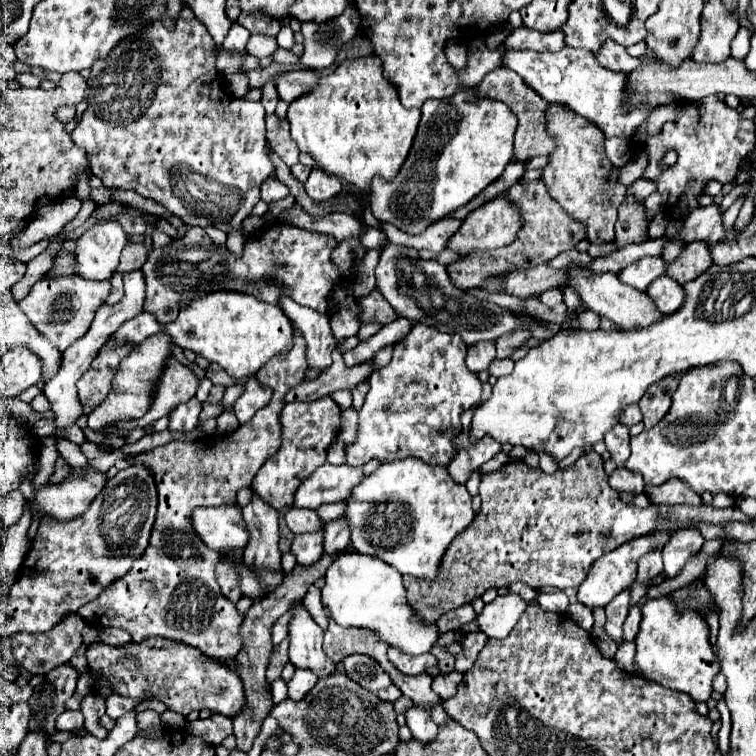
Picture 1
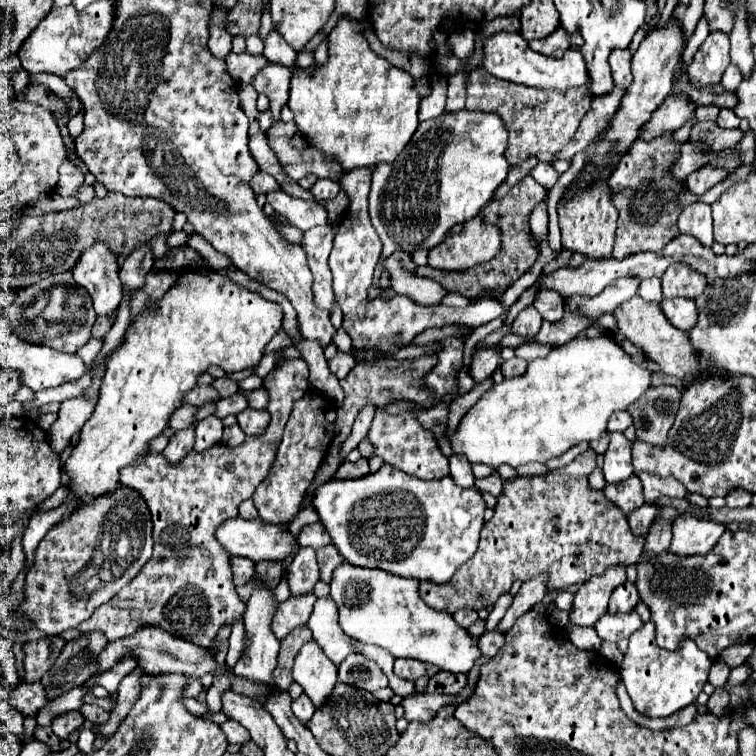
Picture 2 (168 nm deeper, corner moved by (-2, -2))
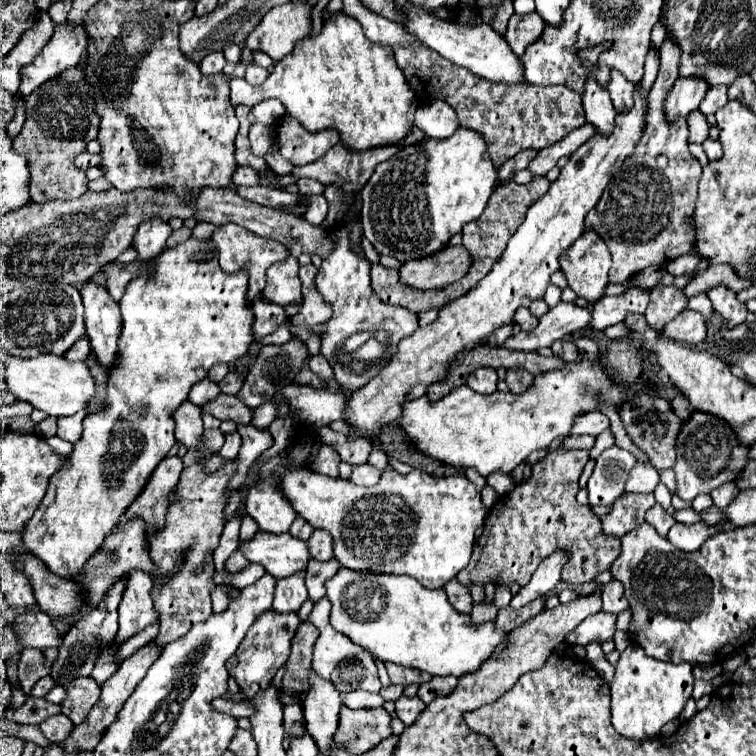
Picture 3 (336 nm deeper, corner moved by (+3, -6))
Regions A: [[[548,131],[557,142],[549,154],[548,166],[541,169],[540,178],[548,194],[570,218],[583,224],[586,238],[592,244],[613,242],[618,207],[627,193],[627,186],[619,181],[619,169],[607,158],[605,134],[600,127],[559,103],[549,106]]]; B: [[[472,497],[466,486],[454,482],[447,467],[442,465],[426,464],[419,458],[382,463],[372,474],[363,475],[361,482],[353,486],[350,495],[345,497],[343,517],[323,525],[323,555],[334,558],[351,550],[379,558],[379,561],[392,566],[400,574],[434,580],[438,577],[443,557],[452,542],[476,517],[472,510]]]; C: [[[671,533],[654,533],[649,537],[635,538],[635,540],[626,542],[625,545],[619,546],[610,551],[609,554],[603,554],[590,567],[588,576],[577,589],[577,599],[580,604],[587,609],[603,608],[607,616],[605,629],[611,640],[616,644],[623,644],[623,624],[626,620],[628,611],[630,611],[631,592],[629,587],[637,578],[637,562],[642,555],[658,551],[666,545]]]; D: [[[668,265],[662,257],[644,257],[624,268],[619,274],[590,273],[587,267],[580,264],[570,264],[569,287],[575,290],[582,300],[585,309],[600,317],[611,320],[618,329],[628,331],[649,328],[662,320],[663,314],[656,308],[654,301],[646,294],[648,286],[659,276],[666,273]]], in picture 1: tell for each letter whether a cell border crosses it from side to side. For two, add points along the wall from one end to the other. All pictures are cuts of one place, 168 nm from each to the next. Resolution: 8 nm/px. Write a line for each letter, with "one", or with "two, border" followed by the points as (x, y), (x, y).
A: one
B: two, border (343, 517), (349, 532), (350, 549)
C: two, border (628, 588), (622, 589), (602, 607)
D: two, border (617, 274), (621, 281), (636, 289), (645, 291)

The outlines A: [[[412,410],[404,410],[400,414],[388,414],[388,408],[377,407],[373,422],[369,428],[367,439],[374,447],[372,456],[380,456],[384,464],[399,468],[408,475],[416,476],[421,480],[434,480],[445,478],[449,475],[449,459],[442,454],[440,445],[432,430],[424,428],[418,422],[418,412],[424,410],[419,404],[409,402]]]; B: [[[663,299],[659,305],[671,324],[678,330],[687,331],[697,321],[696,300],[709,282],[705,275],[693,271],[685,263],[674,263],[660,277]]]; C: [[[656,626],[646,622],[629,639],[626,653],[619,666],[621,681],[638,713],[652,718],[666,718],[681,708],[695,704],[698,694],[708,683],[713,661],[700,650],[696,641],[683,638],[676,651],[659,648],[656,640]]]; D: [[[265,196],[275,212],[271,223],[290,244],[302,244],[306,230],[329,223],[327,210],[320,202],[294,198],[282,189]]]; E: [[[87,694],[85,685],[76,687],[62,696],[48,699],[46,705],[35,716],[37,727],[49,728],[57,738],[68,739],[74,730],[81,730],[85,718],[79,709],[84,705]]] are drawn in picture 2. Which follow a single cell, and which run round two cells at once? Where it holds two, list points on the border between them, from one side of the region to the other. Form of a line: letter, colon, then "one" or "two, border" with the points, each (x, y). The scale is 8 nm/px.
A: one
B: two, border (663, 298), (682, 296), (695, 300)
C: one
D: two, border (274, 216), (289, 224), (303, 232)
E: two, border (78, 711), (71, 710), (58, 715), (51, 722), (51, 726)

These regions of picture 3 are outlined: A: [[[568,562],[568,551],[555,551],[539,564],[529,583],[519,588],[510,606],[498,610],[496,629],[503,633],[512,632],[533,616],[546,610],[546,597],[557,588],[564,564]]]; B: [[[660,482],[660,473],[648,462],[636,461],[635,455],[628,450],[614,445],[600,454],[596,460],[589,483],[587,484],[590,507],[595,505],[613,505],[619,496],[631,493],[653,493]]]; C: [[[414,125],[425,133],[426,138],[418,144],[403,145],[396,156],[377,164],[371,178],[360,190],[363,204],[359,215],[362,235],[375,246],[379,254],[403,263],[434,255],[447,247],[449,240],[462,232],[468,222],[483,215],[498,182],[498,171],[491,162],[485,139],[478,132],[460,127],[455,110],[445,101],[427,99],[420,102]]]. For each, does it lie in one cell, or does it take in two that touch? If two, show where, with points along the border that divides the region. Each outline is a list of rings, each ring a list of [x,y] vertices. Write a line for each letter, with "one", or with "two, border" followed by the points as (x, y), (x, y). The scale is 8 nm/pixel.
A: two, border (545, 597), (535, 598), (516, 609), (509, 607)
B: two, border (636, 461), (628, 471), (623, 494)
C: two, border (459, 127), (445, 139), (426, 137)

